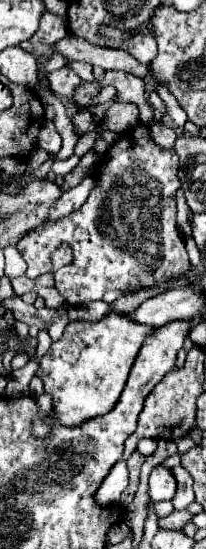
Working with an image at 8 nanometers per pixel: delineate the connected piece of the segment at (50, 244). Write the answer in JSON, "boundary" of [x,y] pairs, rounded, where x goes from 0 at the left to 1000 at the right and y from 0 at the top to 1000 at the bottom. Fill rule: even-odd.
{"boundary":[[[553,129],[553,158],[573,162],[573,184],[631,184],[631,188],[670,191],[670,199],[680,199],[670,217],[689,228],[660,228],[650,235],[583,246],[583,253],[544,264],[544,271],[515,275],[515,282],[495,286],[495,297],[476,301],[476,311],[466,311],[466,315],[485,315],[476,348],[447,348],[437,362],[388,381],[282,399],[282,410],[214,410],[184,421],[126,424],[78,446],[78,454],[107,461],[107,468],[136,479],[126,505],[146,505],[146,508],[175,508],[175,505],[252,494],[243,461],[282,446],[301,446],[301,443],[350,446],[359,475],[340,483],[262,494],[272,526],[311,541],[311,548],[330,548],[330,556],[417,556],[437,548],[495,545],[495,537],[534,526],[680,526],[680,523],[786,519],[825,505],[874,505],[922,486],[893,435],[874,432],[864,413],[854,413],[845,359],[854,359],[854,344],[874,341],[864,282],[835,271],[767,268],[728,253],[718,231],[757,217],[748,217],[748,202],[738,202],[728,188],[709,184],[709,173],[699,173],[699,148],[612,129]]]}

